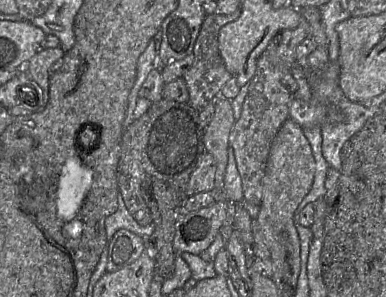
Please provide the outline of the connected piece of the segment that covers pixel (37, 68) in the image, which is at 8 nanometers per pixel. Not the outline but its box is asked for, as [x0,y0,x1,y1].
[25,48,65,107]

